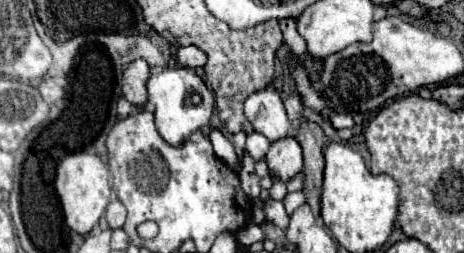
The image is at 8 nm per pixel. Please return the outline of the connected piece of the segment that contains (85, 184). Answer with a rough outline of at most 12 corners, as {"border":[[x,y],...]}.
{"border":[[69,154],[55,190],[67,226],[87,234],[111,202],[109,166]]}

